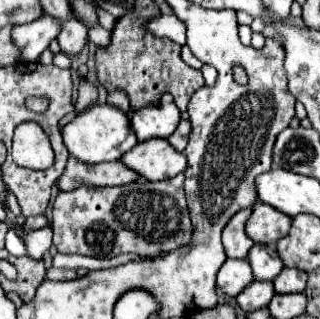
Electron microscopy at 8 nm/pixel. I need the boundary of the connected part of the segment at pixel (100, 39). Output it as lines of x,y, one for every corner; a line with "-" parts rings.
93,25
93,29
89,29
89,39
91,39
97,47
109,45
109,43
107,43
109,37
111,37
111,33
109,33
107,29
103,29
101,25

